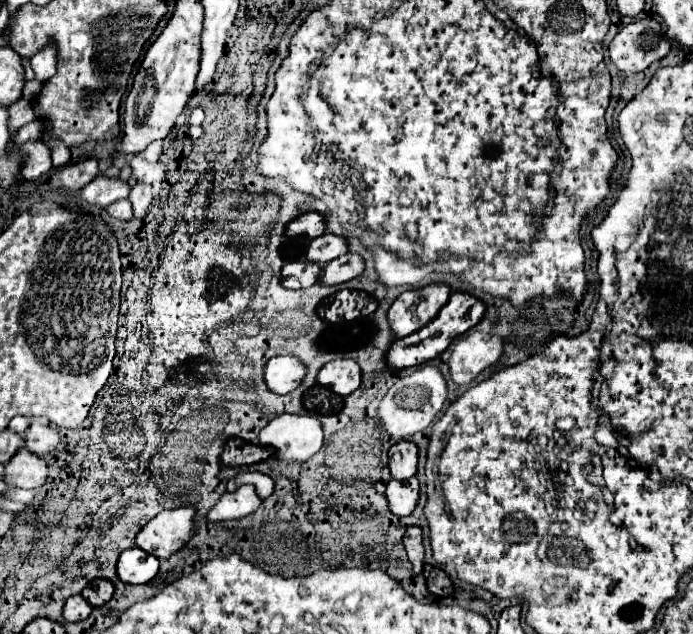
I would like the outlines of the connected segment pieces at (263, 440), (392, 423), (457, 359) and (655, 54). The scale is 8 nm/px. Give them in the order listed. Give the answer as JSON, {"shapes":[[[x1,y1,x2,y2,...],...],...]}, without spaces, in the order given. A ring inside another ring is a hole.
{"shapes":[[[282,414,258,432,258,444,274,448,276,460,306,462,322,448,322,424,312,416]],[[424,366,410,376,400,378,382,398,378,406,378,422,394,440,406,440,408,436,424,430,436,414,442,410,446,400,446,380,436,366]],[[472,332,452,346,448,360,450,378,454,384,464,386,472,382,478,372,492,366,502,354,502,340,484,332]],[[652,18,624,26,610,44,610,60,622,72,644,72,652,62,670,52,670,42,660,24]]]}

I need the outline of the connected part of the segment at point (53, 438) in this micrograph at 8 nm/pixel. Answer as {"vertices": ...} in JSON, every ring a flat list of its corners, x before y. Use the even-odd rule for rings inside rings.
{"vertices":[[34,420,30,428,24,432,24,448,36,456,44,456,54,450,60,442,60,436,44,422]]}

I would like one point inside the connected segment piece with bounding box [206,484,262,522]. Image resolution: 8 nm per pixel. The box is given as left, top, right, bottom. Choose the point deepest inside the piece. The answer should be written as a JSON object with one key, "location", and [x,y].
{"location":[244,501]}

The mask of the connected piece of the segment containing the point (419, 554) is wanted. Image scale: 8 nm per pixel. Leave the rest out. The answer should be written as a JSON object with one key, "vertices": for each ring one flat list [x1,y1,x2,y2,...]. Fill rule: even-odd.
{"vertices":[[408,526,402,542,404,542,404,548,408,552,408,560,414,566,414,574,420,574,422,566,424,566,424,546,422,546,420,526]]}

